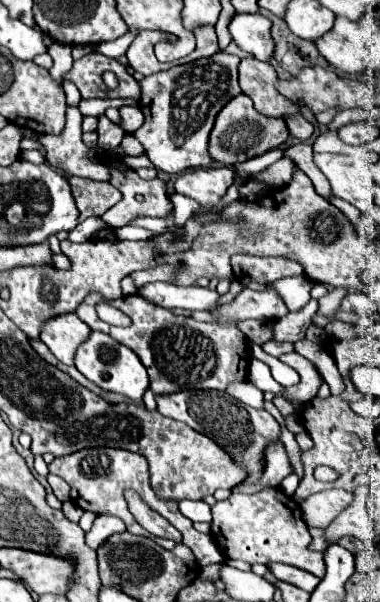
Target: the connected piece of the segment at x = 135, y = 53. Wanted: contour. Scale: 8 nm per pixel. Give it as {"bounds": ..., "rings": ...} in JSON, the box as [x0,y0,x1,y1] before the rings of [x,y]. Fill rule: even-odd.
{"bounds":[127,30,181,76],"rings":[[[139,30],[139,32],[137,32],[137,38],[133,40],[133,44],[131,44],[129,50],[127,50],[127,60],[129,60],[131,68],[133,68],[135,72],[141,72],[143,76],[149,76],[149,74],[155,74],[155,72],[161,72],[161,70],[169,70],[169,68],[175,66],[175,64],[181,64],[181,62],[161,64],[161,62],[155,58],[153,46],[155,46],[159,40],[167,39],[175,40],[175,37],[160,31]]]}

